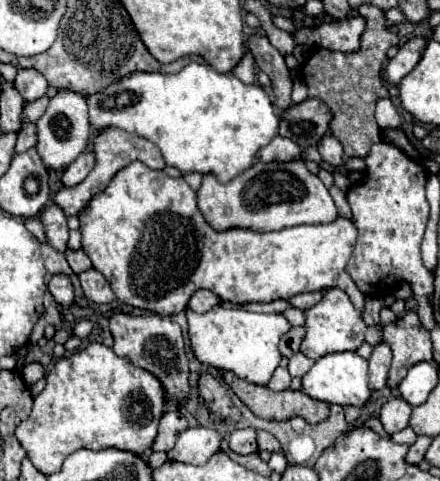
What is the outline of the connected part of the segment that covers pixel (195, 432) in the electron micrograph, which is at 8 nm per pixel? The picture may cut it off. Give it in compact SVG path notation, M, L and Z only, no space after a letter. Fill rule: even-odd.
M188 427L178 435L176 447L168 451L170 461L190 463L190 465L204 465L212 455L220 451L224 435L210 427Z

